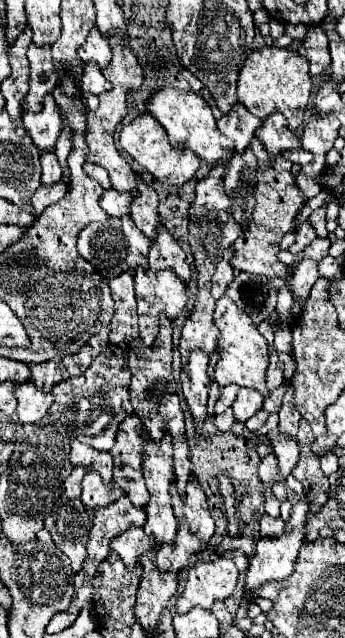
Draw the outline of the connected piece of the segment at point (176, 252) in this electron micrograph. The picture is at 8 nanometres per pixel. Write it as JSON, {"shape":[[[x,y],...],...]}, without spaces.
{"shape":[[[158,227],[158,239],[154,239],[150,247],[150,269],[174,269],[180,279],[190,281],[190,267],[186,263],[186,255],[182,247],[172,239],[166,227]]]}

